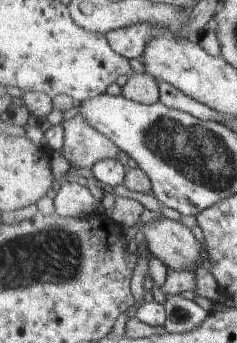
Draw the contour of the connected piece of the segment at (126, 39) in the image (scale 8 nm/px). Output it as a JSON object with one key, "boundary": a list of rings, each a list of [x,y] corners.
{"boundary":[[[137,23],[124,29],[109,31],[107,38],[112,44],[113,50],[116,50],[119,54],[129,60],[133,60],[133,58],[141,59],[147,44],[162,31],[165,31],[162,27]]]}

